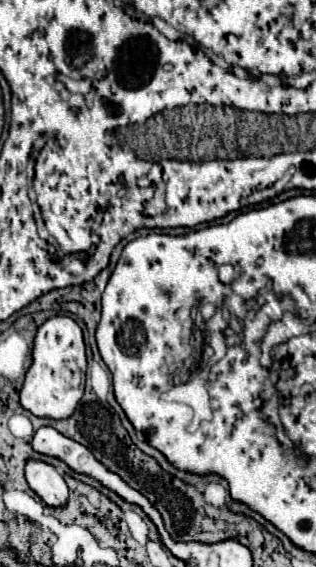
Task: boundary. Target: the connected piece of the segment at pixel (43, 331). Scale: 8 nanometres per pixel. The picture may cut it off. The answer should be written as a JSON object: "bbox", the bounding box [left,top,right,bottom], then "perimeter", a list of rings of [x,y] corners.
{"bbox":[20,316,86,418],"perimeter":[[[70,316],[48,318],[38,328],[34,340],[32,366],[26,372],[26,380],[20,392],[22,408],[38,418],[70,418],[84,394],[86,369],[86,347],[80,326]]]}

